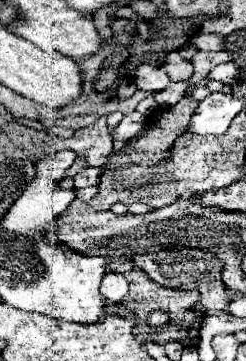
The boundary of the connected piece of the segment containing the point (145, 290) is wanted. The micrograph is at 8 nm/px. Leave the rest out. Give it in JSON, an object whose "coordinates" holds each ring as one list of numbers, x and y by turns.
{"coordinates":[[131,258,109,260,109,262,107,262,107,270,109,270,109,272,119,272,119,274,123,274,123,276,129,280,129,293,119,302,119,304,123,304,123,306,127,306,129,310,133,310,133,312,137,314,137,318,139,318,141,324,145,324,145,322,149,320,149,314,151,314,151,312,163,310,163,312,169,314,169,324,167,324,167,328,185,330,185,334,187,334,185,340,189,340,187,344,191,344,193,332,199,330,199,328,197,328,197,314,193,314,193,304,197,302,197,294,199,294,199,292,195,292,195,290,183,292,183,290,163,288,163,286,155,284,139,266,135,266,135,262,133,262]]}

